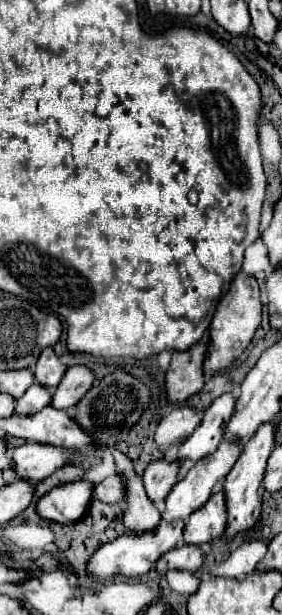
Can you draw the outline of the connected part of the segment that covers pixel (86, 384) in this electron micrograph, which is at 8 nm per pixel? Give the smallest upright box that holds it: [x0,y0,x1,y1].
[50,365,94,409]

